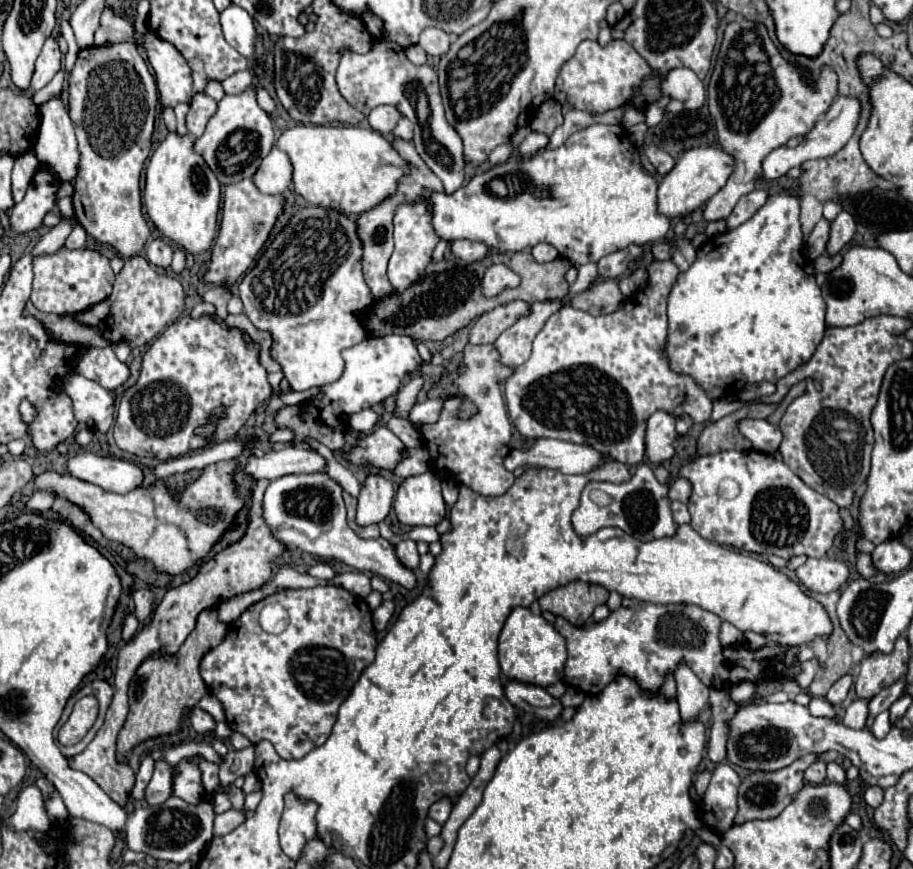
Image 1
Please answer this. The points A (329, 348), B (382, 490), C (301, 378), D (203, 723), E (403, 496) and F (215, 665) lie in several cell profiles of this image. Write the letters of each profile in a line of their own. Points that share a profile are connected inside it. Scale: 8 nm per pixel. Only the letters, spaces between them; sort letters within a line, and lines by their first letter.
A C
B
D
E
F

